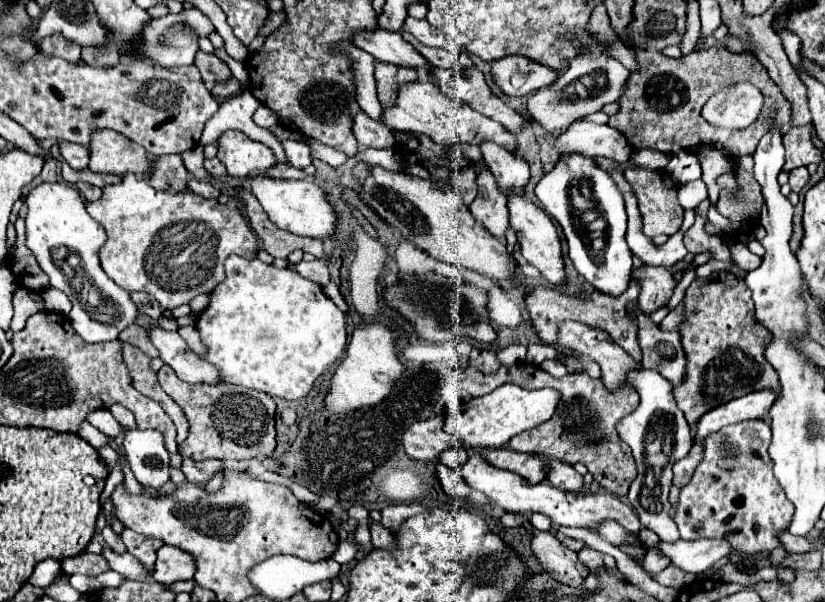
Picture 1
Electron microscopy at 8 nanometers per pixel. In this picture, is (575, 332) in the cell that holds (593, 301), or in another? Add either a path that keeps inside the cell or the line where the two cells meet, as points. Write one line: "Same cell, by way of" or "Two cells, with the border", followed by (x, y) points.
Two cells, with the border (556, 346), (559, 325), (564, 320), (575, 320), (586, 326), (608, 332), (612, 340), (618, 346), (621, 346), (631, 356), (633, 361), (640, 364)

